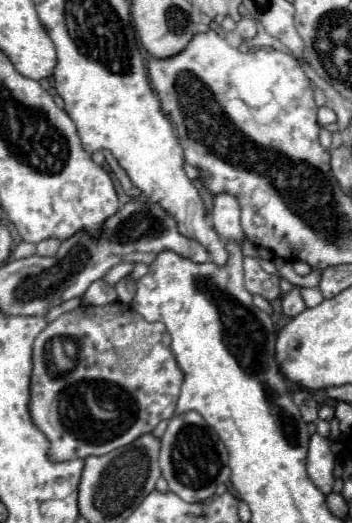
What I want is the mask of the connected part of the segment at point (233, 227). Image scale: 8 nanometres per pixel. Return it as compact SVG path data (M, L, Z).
M221 193L215 197L213 205L213 227L215 231L229 241L235 241L237 245L243 245L245 233L239 223L239 201L233 195Z

